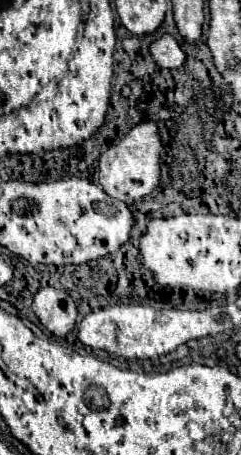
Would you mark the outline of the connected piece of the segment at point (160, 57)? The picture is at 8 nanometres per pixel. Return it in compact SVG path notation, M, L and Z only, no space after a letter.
M163 34L161 38L157 38L157 40L149 46L149 52L151 52L151 58L153 58L159 66L169 68L169 70L179 68L179 66L185 62L185 52L181 50L179 42L177 42L171 34Z

